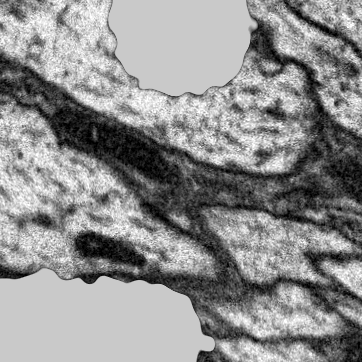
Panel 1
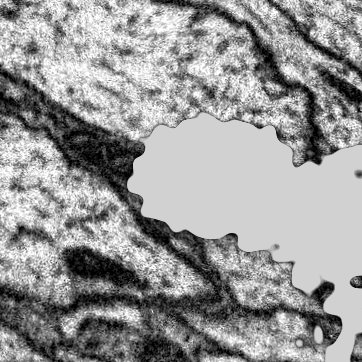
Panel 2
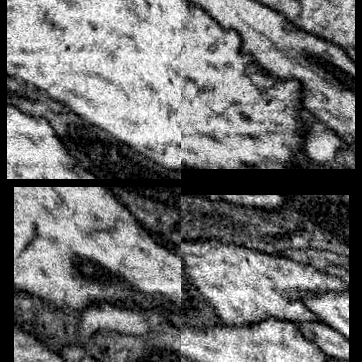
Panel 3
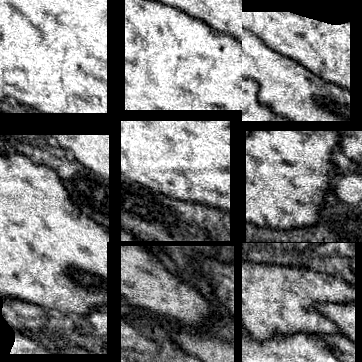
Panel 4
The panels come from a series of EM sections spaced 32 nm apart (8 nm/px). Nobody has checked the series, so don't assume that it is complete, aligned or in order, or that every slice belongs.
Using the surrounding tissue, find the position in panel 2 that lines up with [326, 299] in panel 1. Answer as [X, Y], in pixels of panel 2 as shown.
[331, 333]

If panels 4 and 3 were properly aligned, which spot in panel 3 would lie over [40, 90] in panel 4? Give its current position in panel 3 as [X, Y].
[34, 66]

